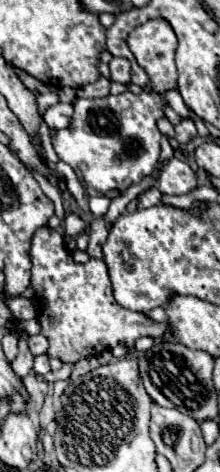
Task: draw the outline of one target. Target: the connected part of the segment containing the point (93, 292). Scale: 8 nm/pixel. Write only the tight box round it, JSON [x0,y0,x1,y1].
[30,226,170,362]

